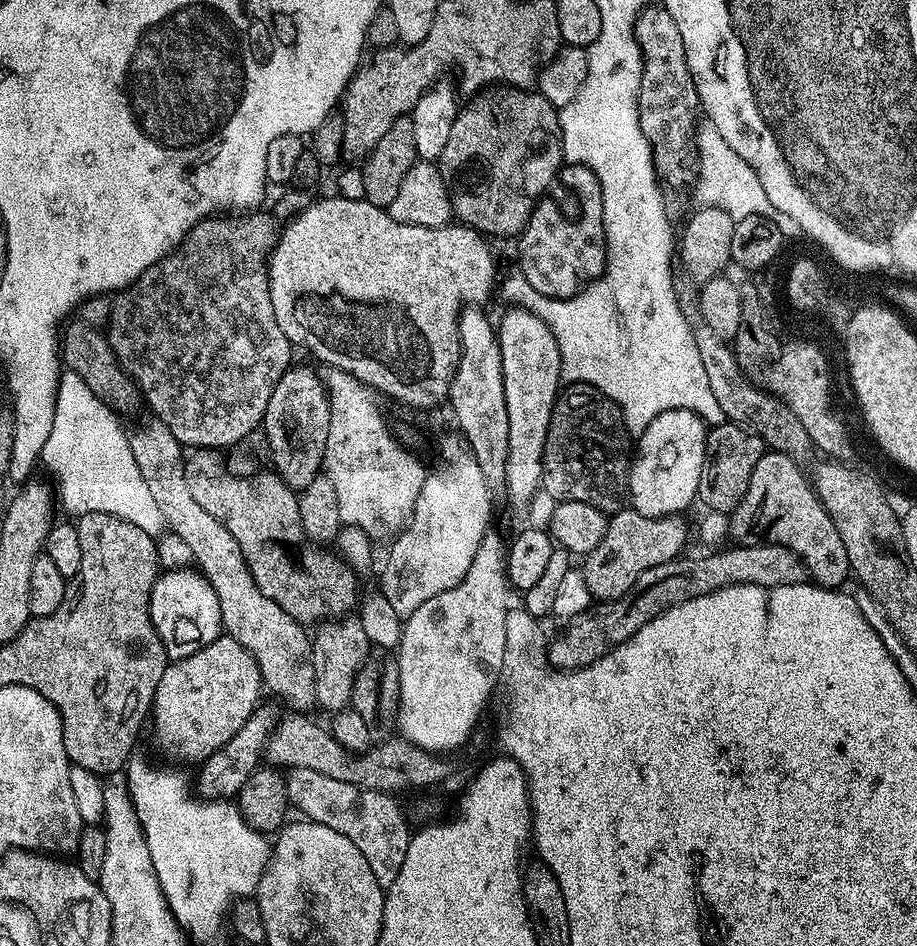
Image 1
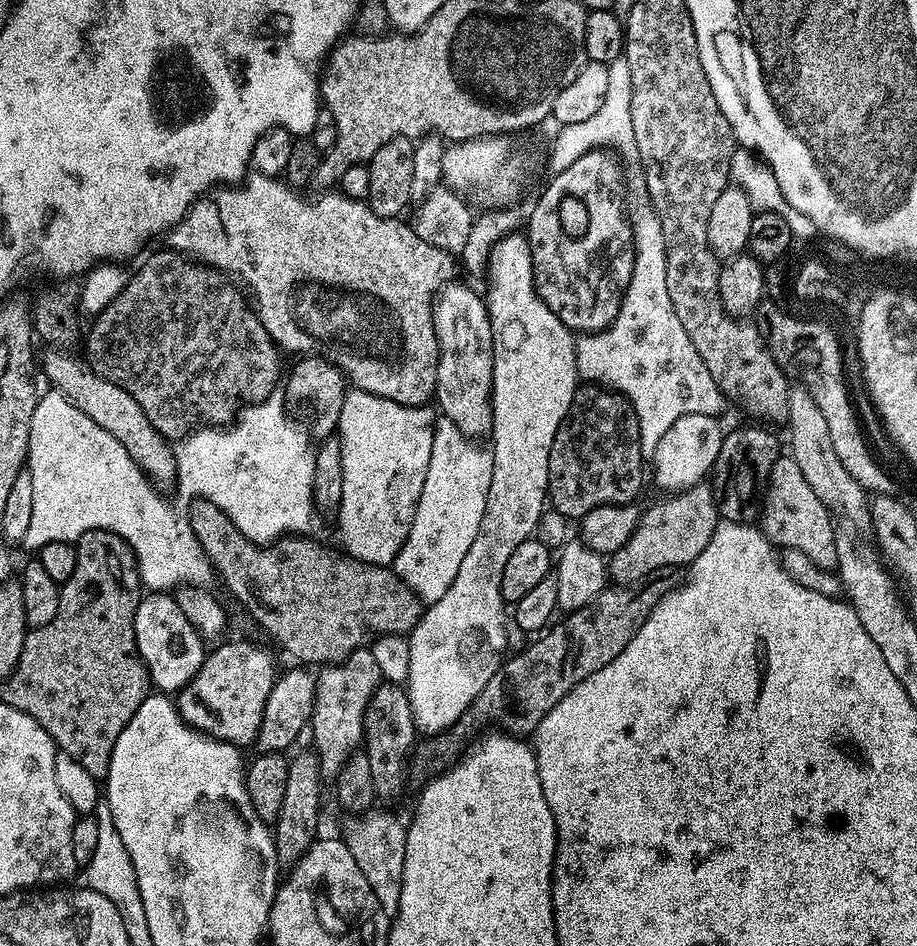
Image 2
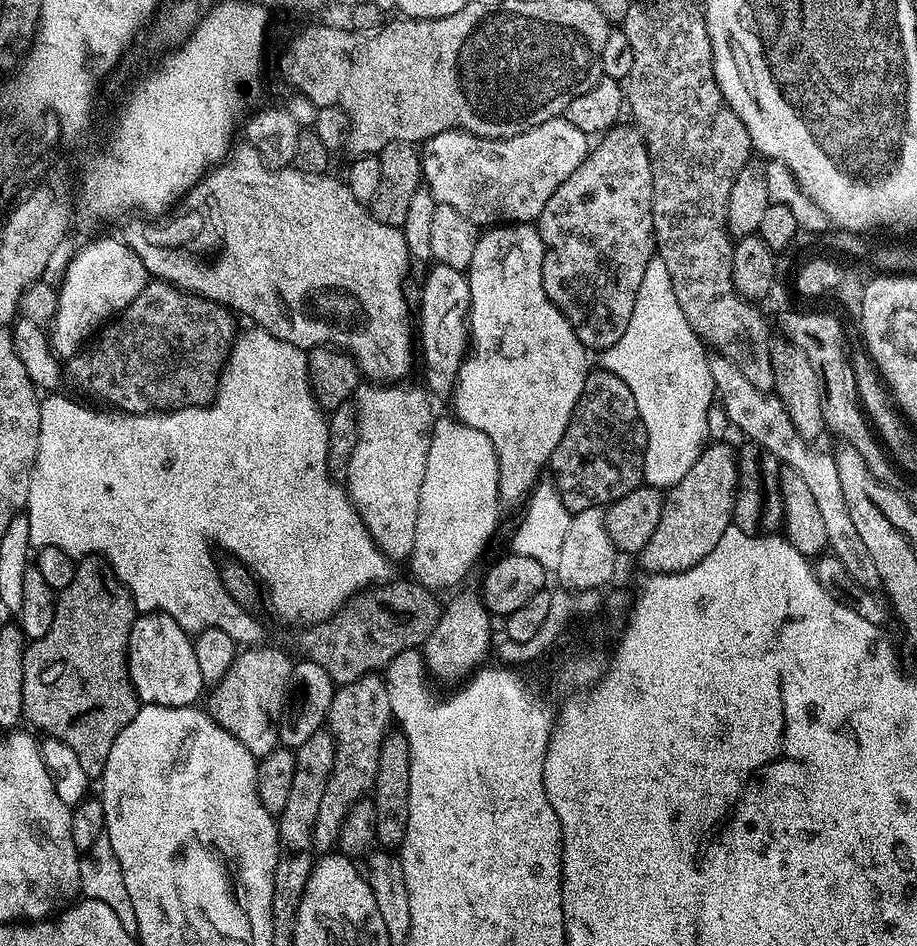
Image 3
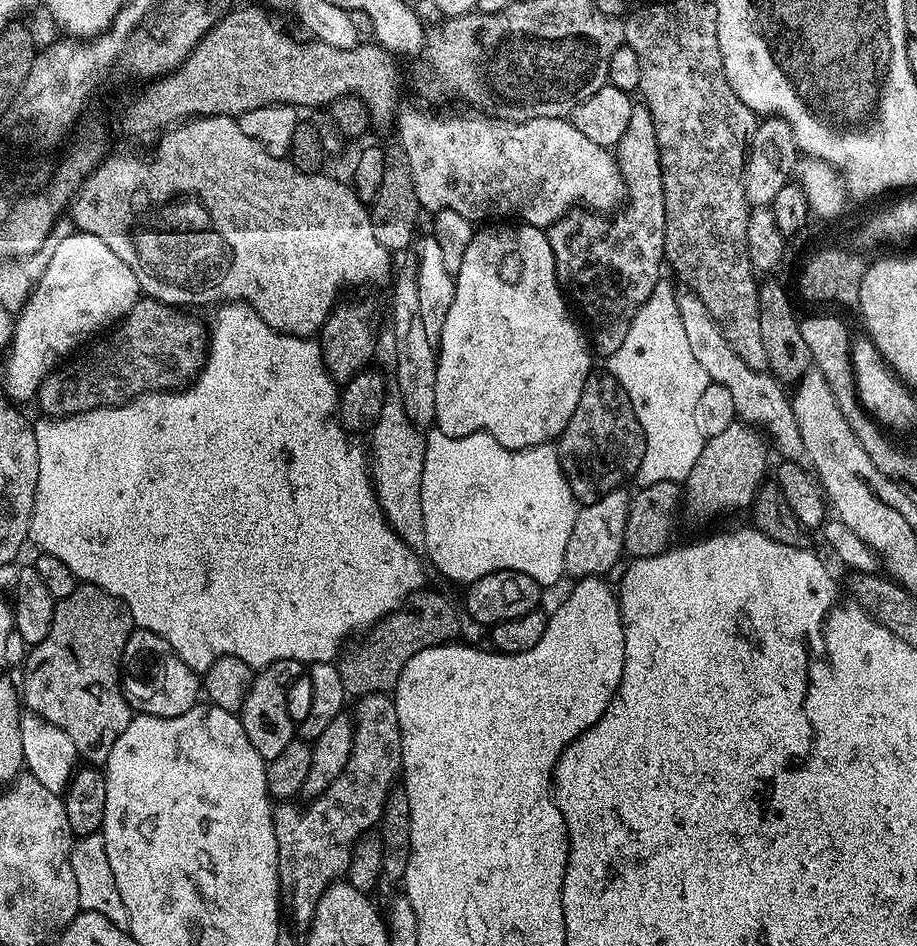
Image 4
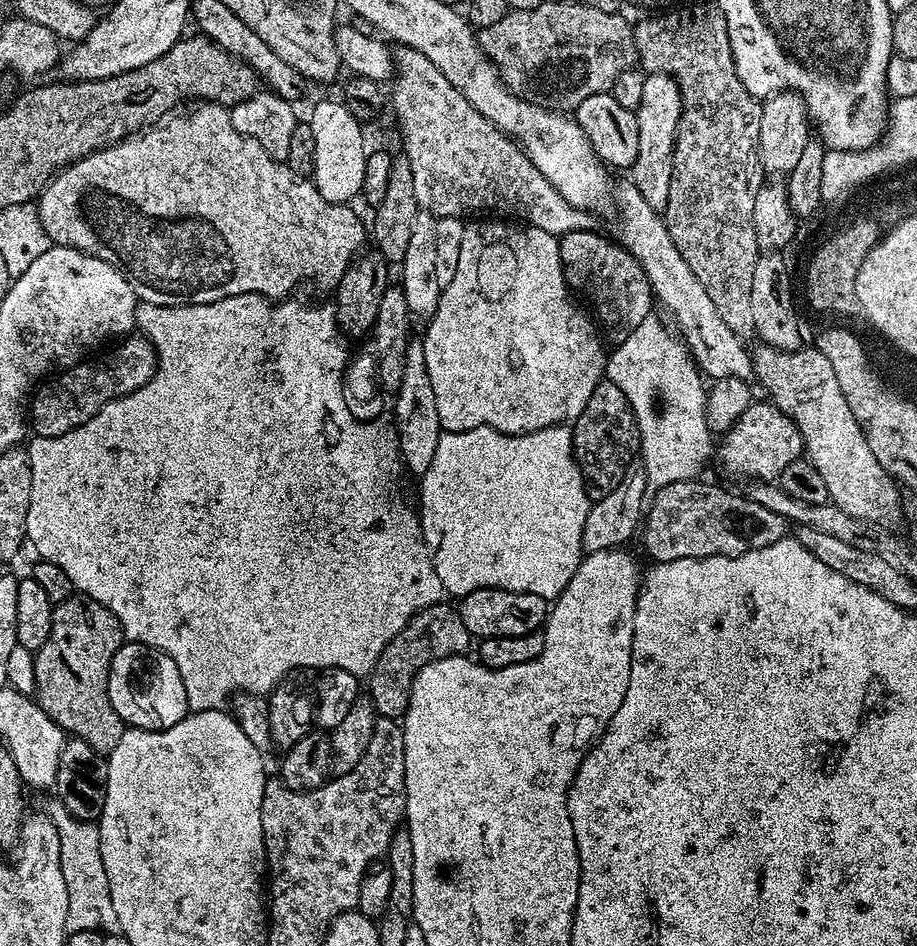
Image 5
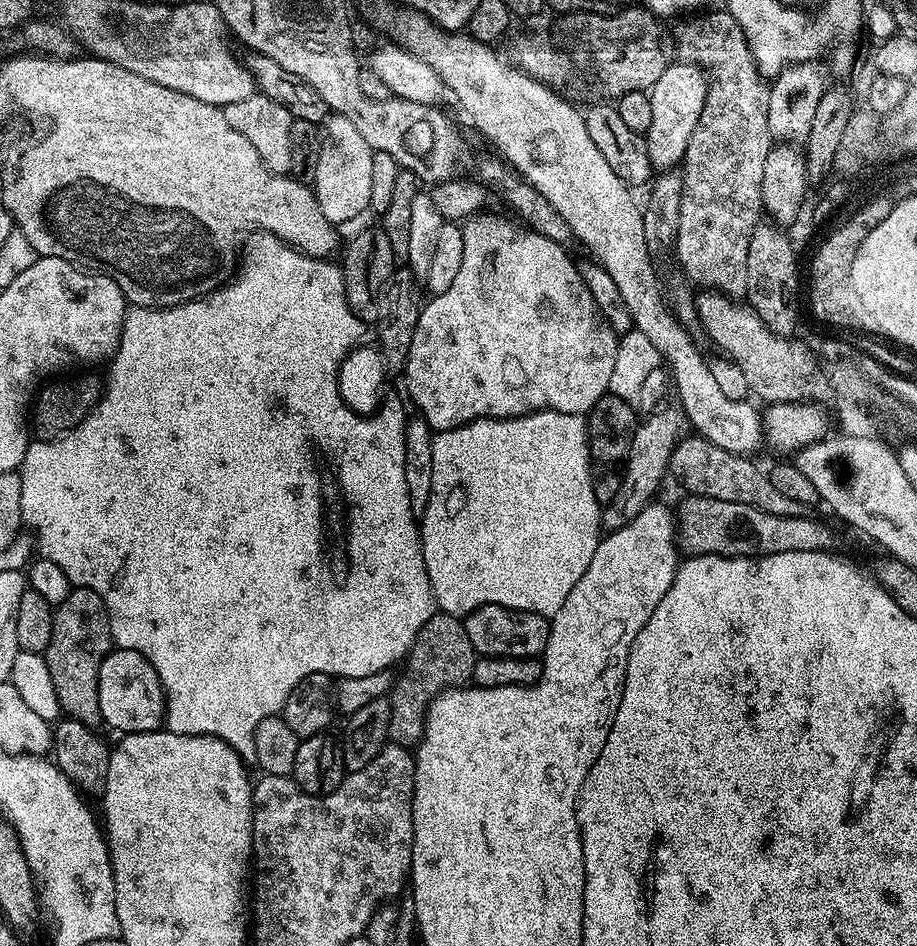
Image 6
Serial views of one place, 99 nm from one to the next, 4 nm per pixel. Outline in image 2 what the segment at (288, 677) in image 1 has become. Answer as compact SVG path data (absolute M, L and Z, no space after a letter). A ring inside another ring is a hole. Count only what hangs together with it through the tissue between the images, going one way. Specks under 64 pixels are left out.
M48 350L44 356L44 372L48 375L48 380L53 389L61 392L71 404L75 405L86 418L98 422L102 430L114 434L122 446L126 446L126 454L134 458L134 462L144 471L145 476L152 481L153 485L161 489L168 488L177 483L176 475L176 454L173 445L168 437L164 436L150 422L146 416L146 410L134 402L122 386L102 378L97 372L93 372L91 367L86 366L83 359L75 360L68 350ZM161 484L161 485L160 485ZM164 487L164 488L163 488Z

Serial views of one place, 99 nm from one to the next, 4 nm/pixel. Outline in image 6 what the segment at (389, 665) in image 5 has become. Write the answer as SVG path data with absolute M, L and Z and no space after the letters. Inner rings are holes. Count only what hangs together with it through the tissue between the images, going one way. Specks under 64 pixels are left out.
M437 611L430 622L422 626L406 657L408 669L401 676L397 675L392 685L388 727L391 743L409 750L415 749L424 737L424 719L429 704L441 692L463 685L471 677L477 655L461 617Z

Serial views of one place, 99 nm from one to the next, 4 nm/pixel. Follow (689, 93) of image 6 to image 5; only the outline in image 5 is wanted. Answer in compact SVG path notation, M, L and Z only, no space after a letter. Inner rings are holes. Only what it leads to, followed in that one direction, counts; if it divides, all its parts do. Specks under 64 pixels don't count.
M648 72L642 86L642 102L634 110L638 122L638 158L630 169L631 183L653 209L663 213L670 198L672 151L676 145L676 127L680 125L680 91L676 80L661 72Z

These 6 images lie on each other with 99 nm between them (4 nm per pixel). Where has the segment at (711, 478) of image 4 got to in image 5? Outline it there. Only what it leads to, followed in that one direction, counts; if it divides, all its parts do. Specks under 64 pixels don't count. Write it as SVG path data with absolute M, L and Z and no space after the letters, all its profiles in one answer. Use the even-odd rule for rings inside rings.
M754 402L750 405L733 422L732 427L719 437L720 468L728 476L737 476L747 482L776 482L790 462L801 459L804 443L798 426L794 426L790 417L775 404L763 403Z

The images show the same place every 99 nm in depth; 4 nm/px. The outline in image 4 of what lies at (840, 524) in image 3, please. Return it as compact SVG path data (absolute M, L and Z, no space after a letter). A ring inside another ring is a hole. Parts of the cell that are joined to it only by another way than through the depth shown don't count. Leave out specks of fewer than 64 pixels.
M686 294L679 301L679 314L682 326L685 327L686 338L689 340L690 351L702 370L706 371L709 381L726 386L726 390L730 390L737 417L743 423L759 429L770 441L771 447L781 452L784 460L803 461L805 455L802 434L798 431L798 418L794 418L792 402L785 385L768 372L750 370L750 366L746 366L746 362L742 362L742 358L738 358L734 350L730 350L730 342L726 342L722 330L716 325L714 318L710 318L709 311L699 299Z

